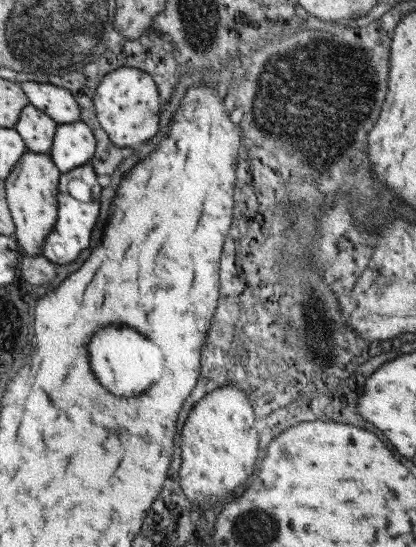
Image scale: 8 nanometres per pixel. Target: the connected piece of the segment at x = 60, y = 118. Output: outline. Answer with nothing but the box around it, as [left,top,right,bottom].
[20,81,81,125]

